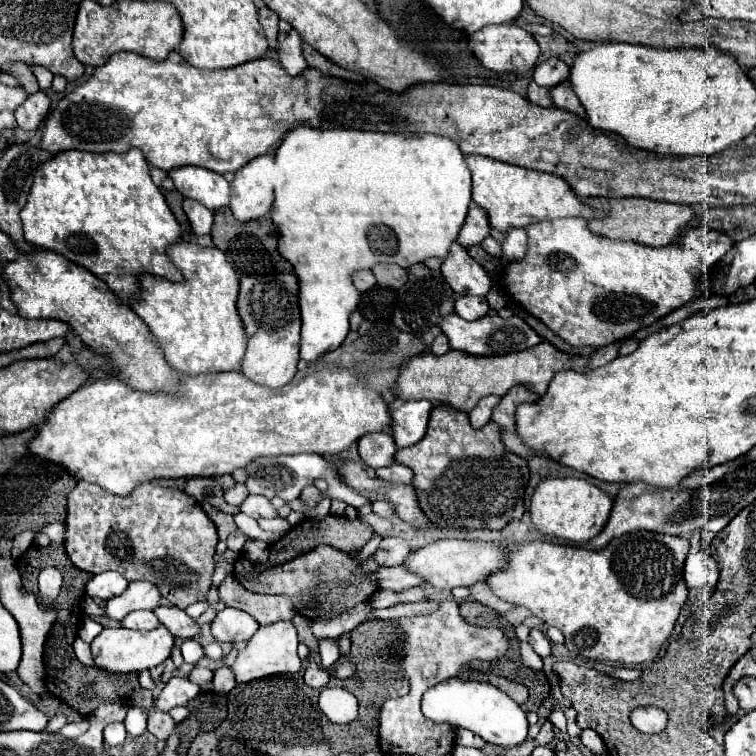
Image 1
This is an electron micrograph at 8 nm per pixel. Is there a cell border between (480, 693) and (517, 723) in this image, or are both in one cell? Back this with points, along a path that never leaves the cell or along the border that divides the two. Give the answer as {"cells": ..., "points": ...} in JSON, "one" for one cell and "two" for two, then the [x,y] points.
{"cells":"one","points":[[515,723]]}

